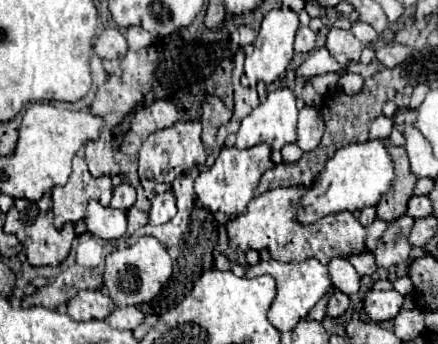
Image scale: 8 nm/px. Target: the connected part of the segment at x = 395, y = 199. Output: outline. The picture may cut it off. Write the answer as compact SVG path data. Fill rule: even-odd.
M387 146L393 166L395 166L395 182L389 192L377 204L377 218L385 222L393 222L405 214L407 202L415 190L417 178L409 172L409 158L403 146Z

